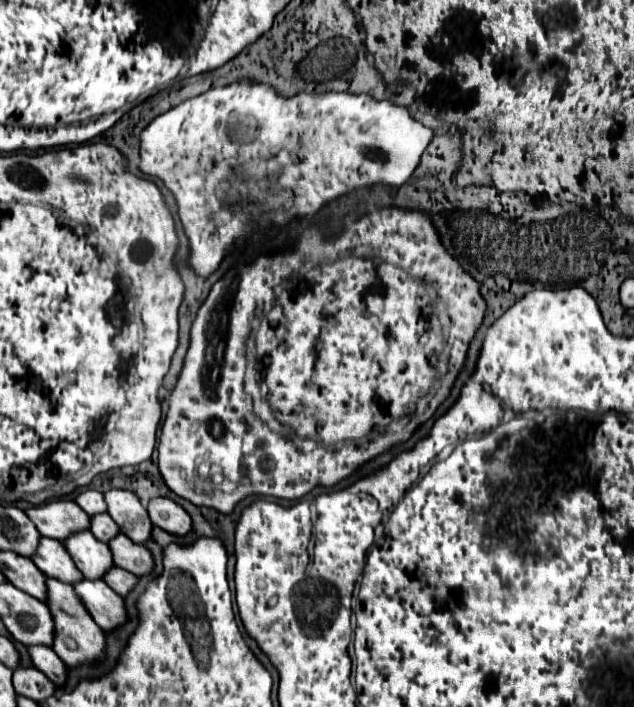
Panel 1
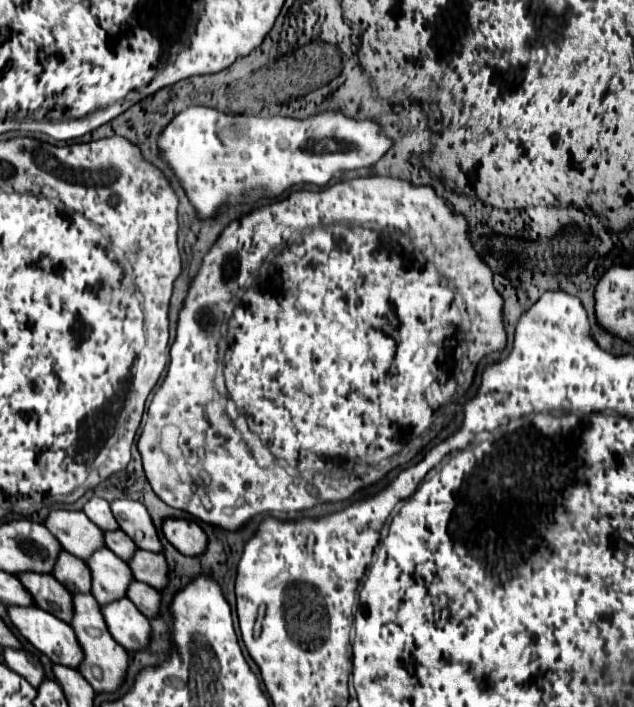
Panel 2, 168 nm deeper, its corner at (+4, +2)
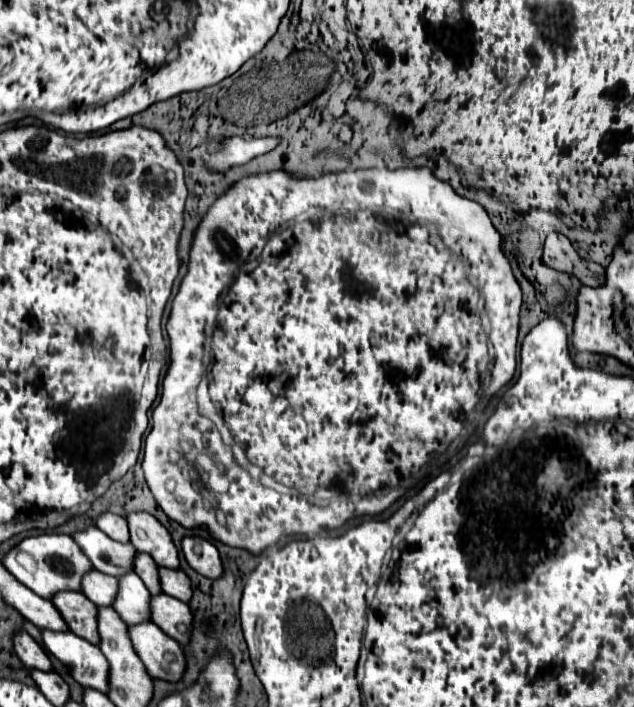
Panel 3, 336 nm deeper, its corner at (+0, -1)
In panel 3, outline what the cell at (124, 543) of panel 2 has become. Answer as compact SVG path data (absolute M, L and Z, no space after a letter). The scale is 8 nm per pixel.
M137 554L135 556L135 572L139 574L139 578L145 582L147 590L151 594L161 594L161 582L157 578L157 564L153 562L153 558L149 558L149 554Z

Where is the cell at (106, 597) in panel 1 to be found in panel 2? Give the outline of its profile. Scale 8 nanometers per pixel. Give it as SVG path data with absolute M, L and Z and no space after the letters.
M127 597L101 605L101 613L111 637L127 651L143 649L149 643L149 619Z

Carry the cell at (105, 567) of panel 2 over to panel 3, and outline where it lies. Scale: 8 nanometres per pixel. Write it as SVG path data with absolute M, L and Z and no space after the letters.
M129 572L125 576L119 576L119 594L115 598L113 608L119 612L119 616L133 626L133 622L149 622L149 590L137 578L137 574Z

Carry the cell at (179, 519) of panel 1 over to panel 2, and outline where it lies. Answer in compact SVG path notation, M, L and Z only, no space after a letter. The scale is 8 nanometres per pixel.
M165 519L163 523L163 535L167 541L185 555L201 555L207 547L207 535L199 527L199 523L189 519Z

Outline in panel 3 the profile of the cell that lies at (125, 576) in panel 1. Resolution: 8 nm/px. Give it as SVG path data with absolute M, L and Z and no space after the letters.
M167 594L151 598L151 616L153 622L173 640L187 646L191 642L191 626L193 626L193 612L189 606L177 598Z

